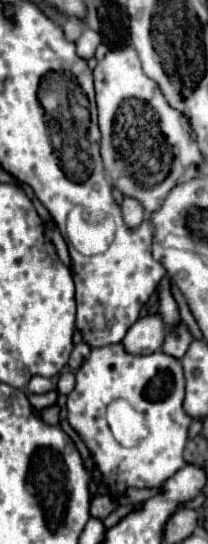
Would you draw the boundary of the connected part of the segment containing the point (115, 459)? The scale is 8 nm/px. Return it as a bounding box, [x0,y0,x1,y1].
[67,343,191,499]

